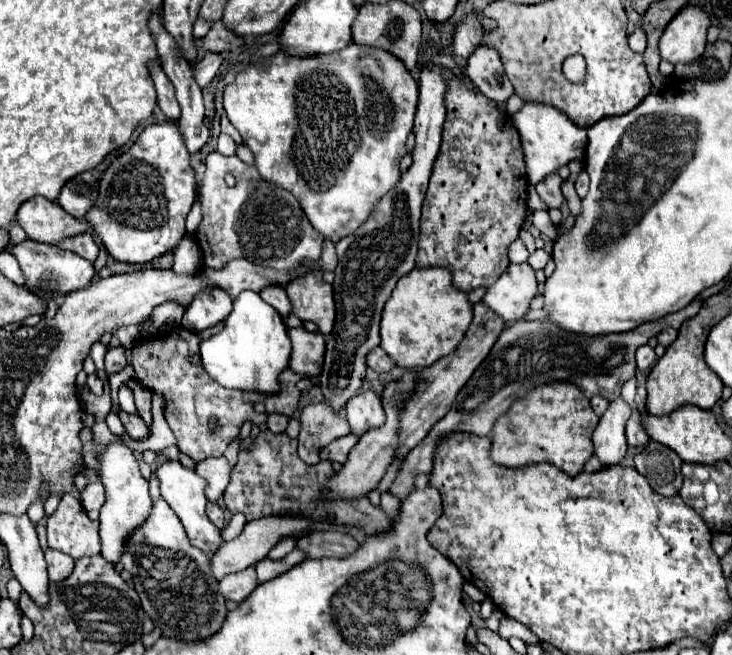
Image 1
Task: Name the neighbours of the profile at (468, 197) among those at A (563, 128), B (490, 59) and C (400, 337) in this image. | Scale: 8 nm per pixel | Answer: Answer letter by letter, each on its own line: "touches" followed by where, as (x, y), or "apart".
A: touches (522, 149)
B: touches (485, 95)
C: touches (450, 274)

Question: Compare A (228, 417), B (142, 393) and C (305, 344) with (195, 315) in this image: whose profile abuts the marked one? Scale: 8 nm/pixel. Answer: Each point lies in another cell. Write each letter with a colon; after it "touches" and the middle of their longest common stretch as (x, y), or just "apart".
A: touches (201, 330)
B: apart
C: apart

